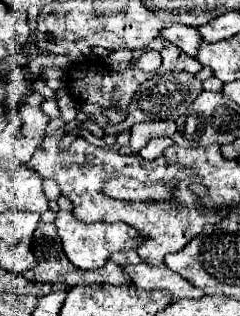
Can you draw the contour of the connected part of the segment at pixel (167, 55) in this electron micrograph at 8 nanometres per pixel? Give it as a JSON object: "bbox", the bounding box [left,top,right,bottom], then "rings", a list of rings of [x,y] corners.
{"bbox":[146,36,202,74],"rings":[[[160,36],[156,40],[152,40],[146,50],[158,50],[162,54],[162,66],[160,66],[160,70],[170,70],[170,72],[180,70],[180,72],[196,74],[202,68],[202,64],[196,58],[190,58],[178,46],[172,46],[172,42],[166,42]]]}

